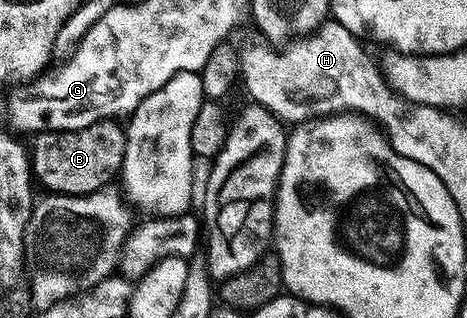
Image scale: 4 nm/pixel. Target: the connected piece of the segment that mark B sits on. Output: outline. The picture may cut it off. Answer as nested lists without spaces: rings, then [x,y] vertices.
[[[105,120],[103,122],[95,122],[90,124],[86,128],[81,130],[58,130],[55,132],[45,132],[42,134],[35,135],[34,141],[36,142],[33,146],[30,146],[30,165],[32,167],[32,173],[34,175],[35,181],[40,182],[45,186],[45,191],[55,192],[59,194],[88,194],[94,192],[96,189],[101,189],[106,185],[109,185],[113,181],[112,177],[115,179],[120,173],[120,168],[124,164],[124,153],[126,152],[126,130],[119,121],[116,120]]]

